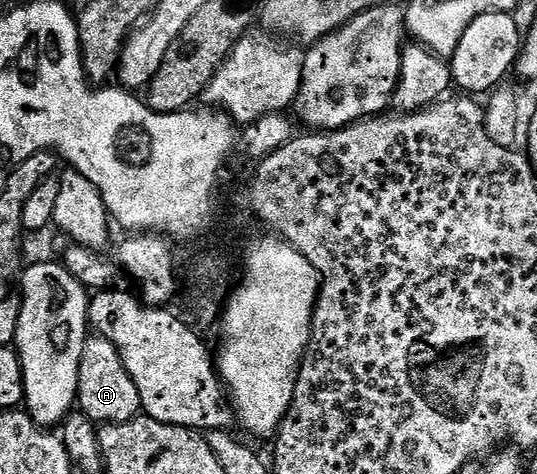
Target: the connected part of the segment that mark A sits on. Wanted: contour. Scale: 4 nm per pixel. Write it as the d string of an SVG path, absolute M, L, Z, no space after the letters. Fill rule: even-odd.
M94 334L87 339L79 368L77 407L95 425L128 422L142 412L142 403L130 375L122 366L118 351Z

